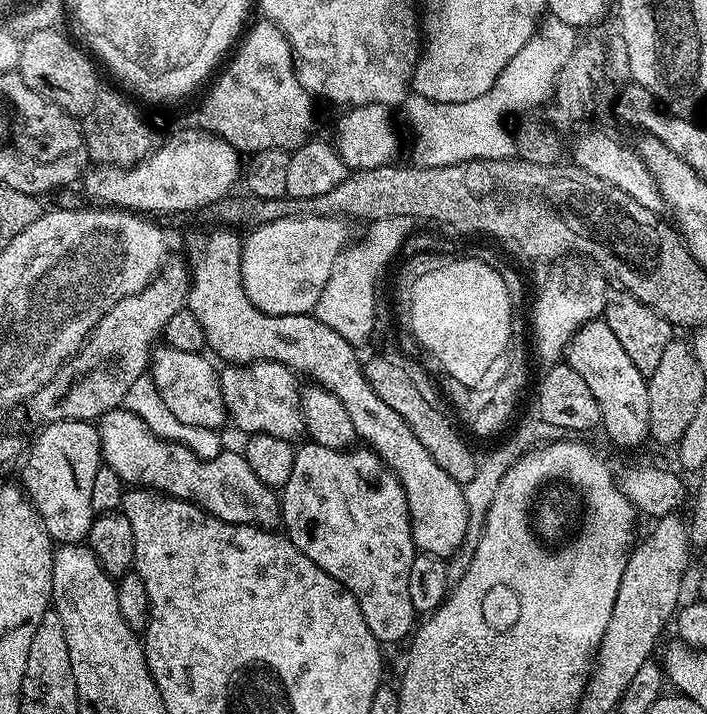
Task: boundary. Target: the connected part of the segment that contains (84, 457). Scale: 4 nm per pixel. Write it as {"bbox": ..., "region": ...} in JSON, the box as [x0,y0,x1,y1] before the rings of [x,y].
{"bbox":[22,420,102,545],"region":[[[63,420],[45,424],[37,432],[36,441],[31,441],[22,460],[22,487],[57,545],[81,543],[94,519],[90,494],[94,491],[94,474],[102,466],[100,429],[87,420]]]}

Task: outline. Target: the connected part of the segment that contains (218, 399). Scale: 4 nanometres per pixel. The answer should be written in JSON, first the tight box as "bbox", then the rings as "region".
{"bbox":[150,346,226,430],"region":[[[160,346],[153,351],[150,375],[156,383],[156,389],[166,410],[170,410],[170,414],[174,414],[178,422],[186,422],[186,426],[220,430],[223,429],[223,424],[226,424],[224,399],[220,393],[220,377],[217,365],[212,365],[206,357],[207,355],[199,352],[186,354],[186,350]]]}

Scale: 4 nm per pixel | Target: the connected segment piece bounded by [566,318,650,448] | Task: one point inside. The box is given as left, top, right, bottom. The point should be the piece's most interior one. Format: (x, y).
(620, 389)

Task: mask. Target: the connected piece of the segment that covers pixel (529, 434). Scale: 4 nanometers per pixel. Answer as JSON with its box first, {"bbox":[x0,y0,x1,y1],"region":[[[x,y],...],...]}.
{"bbox":[449,416,567,586],"region":[[[539,416],[524,419],[515,430],[514,434],[498,448],[491,451],[480,452],[476,457],[474,478],[466,485],[463,485],[464,497],[467,504],[467,528],[466,537],[464,537],[462,546],[458,548],[454,557],[454,570],[449,571],[449,585],[455,586],[468,571],[470,562],[474,558],[474,550],[478,548],[479,539],[485,532],[486,514],[489,512],[490,504],[494,500],[494,493],[498,490],[498,484],[505,474],[512,469],[517,461],[528,451],[546,444],[553,444],[567,437],[564,427],[551,425]]]}

